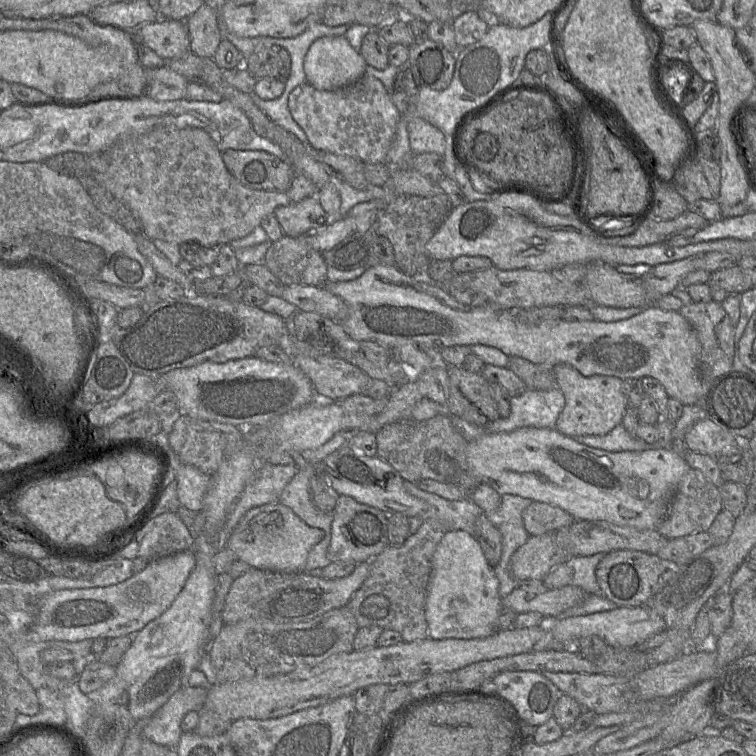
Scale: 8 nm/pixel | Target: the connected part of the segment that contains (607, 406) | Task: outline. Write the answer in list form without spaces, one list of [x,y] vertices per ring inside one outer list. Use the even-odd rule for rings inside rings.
[[[565,363],[554,366],[554,375],[557,386],[565,397],[565,407],[555,425],[555,429],[561,434],[571,438],[586,435],[602,436],[621,424],[628,408],[623,380],[606,375],[586,377]]]

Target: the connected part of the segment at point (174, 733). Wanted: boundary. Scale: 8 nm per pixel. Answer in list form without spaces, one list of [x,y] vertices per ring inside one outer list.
[[[184,686],[148,720],[142,728],[142,735],[152,742],[176,748],[182,734],[181,721],[190,711],[199,711],[206,700],[207,688]]]

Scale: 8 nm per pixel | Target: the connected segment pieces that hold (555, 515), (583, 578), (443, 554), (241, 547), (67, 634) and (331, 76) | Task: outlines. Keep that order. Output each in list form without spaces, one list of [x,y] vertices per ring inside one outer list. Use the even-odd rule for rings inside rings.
[[[532,501],[522,513],[524,527],[530,536],[554,533],[572,525],[576,520],[563,509],[539,501]]]
[[[607,553],[592,556],[570,557],[566,562],[573,571],[572,583],[584,590],[587,595],[603,596],[596,580],[596,567]]]
[[[466,531],[447,532],[432,557],[425,601],[428,637],[440,640],[490,636],[498,630],[497,621],[503,608],[501,600],[499,581],[479,543]]]
[[[269,503],[248,510],[226,539],[226,547],[232,550],[238,560],[252,568],[283,573],[299,573],[304,569],[309,551],[322,540],[321,529],[308,526],[294,511],[282,503]]]
[[[183,550],[151,561],[143,571],[115,585],[50,593],[39,600],[33,631],[39,642],[77,642],[134,635],[172,605],[195,565],[194,551]]]
[[[324,36],[312,43],[304,58],[306,83],[325,91],[342,88],[360,79],[366,65],[344,36]]]

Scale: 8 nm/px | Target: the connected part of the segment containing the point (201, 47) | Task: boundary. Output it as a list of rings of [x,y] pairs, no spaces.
[[[206,2],[185,23],[190,37],[190,51],[200,57],[213,58],[223,39],[216,5]]]

